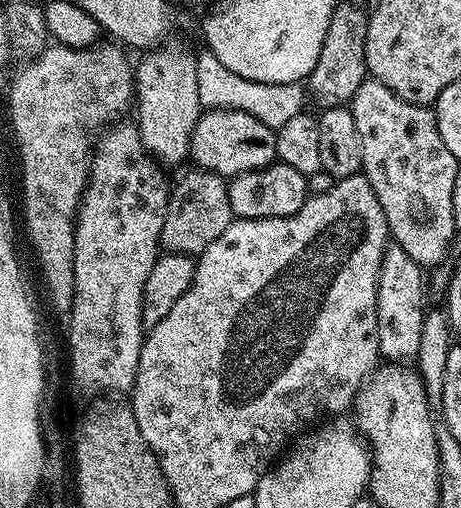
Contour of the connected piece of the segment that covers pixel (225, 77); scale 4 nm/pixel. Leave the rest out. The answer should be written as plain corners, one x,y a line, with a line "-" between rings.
207,49
197,55
195,77
199,77
199,101
202,108
228,107
231,111
246,111
251,117
259,117
263,125
271,128
282,127
291,121
291,117
302,114
301,107
307,103
307,91
301,83
260,83
247,81
247,77
239,77
239,73
231,73
227,65
219,62

